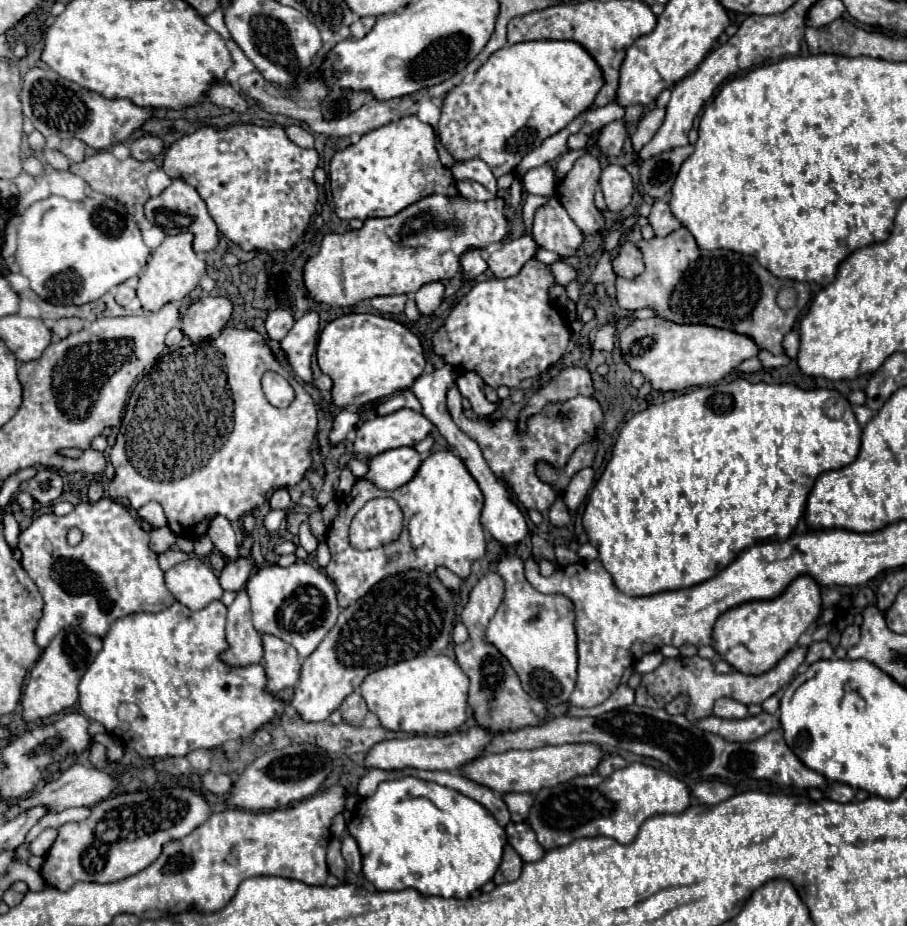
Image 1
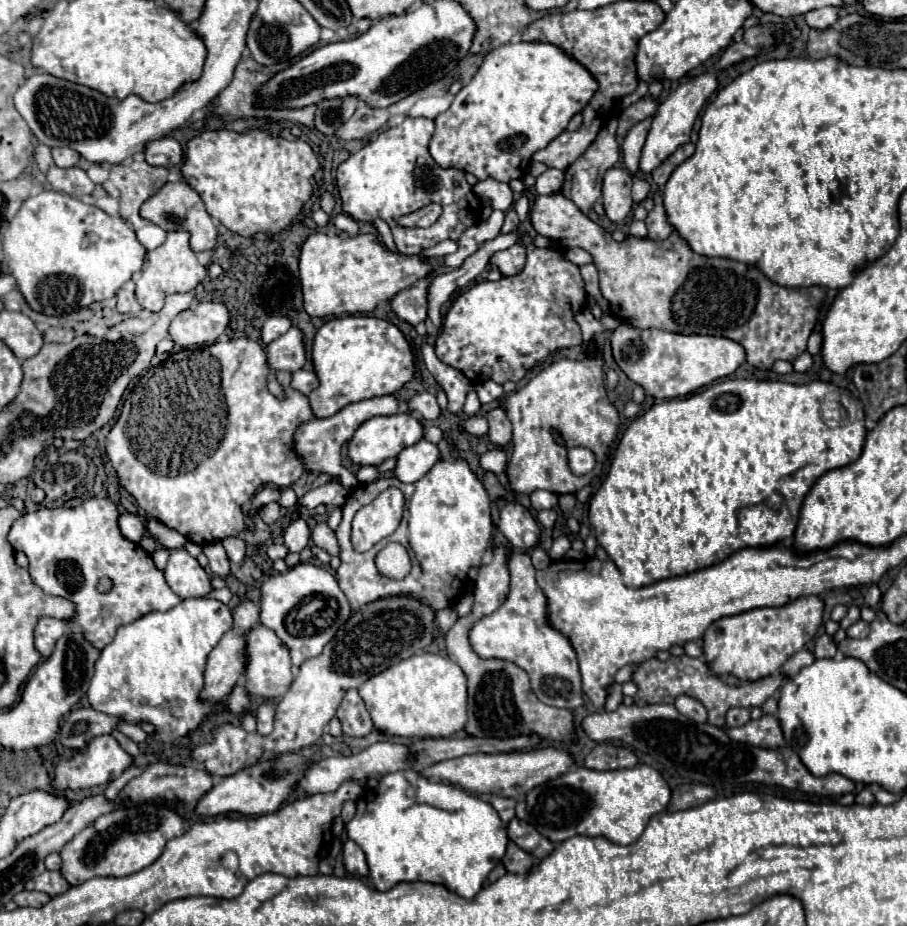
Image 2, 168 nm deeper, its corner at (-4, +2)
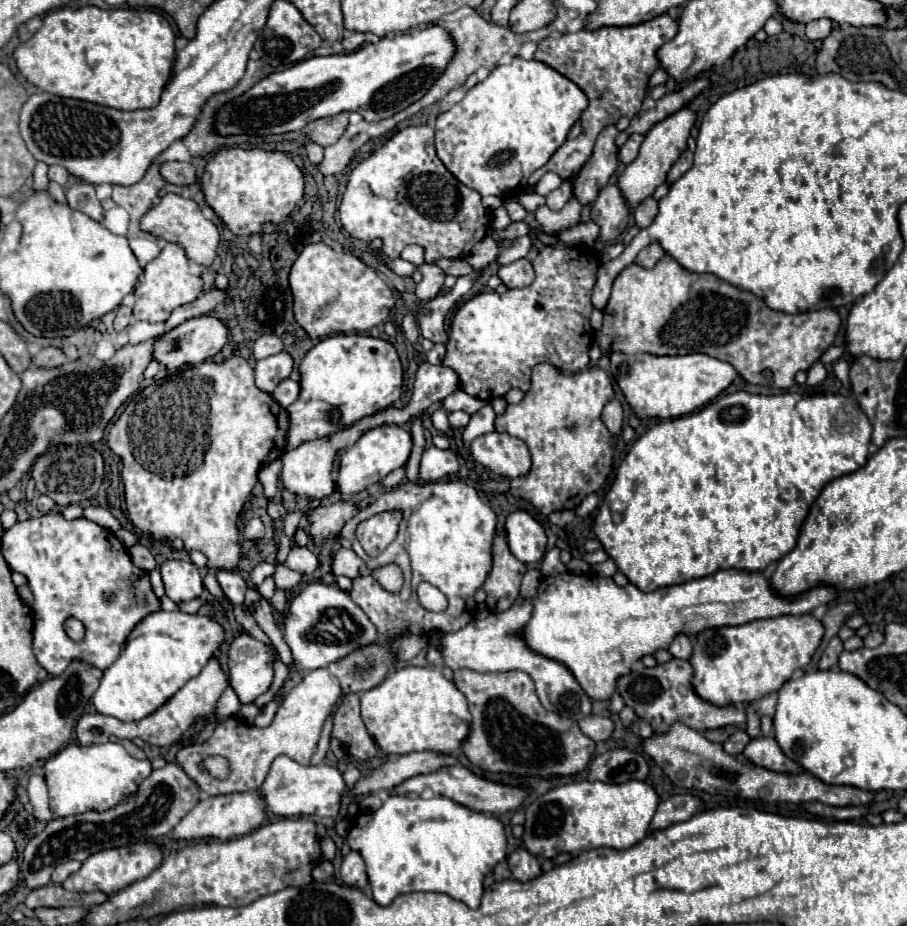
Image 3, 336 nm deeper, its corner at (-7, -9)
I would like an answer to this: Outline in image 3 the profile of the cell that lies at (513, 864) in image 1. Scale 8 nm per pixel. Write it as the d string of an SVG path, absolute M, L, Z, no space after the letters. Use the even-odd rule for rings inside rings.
M517 848L507 858L507 864L509 864L509 870L511 870L513 878L519 880L519 882L529 882L529 880L537 878L543 872L539 858L529 854L525 848Z

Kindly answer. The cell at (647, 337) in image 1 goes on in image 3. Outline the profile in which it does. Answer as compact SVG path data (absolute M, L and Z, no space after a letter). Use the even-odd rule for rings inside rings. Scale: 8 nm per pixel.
M611 354L611 374L615 376L627 404L639 418L679 418L709 404L723 392L737 372L731 364L707 354L651 356L651 354Z

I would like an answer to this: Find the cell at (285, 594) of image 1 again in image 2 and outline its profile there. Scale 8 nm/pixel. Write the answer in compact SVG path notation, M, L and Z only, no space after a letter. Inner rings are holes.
M310 561L298 563L286 573L270 575L262 581L260 591L260 623L286 643L296 667L310 657L318 657L324 645L350 617L350 605L340 591L336 577Z

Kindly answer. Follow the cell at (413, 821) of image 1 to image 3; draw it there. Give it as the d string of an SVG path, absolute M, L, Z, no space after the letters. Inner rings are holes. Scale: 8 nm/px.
M389 796L383 806L375 812L361 812L351 828L349 828L349 834L347 834L347 844L351 846L351 850L359 852L361 858L365 860L365 866L367 866L367 876L369 876L369 884L371 884L371 890L373 890L373 898L377 904L381 906L389 906L399 894L407 894L407 892L443 892L459 902L465 902L469 908L477 908L479 902L481 902L481 894L483 894L483 880L487 874L491 874L491 870L495 868L497 862L505 860L505 850L507 850L507 838L505 838L505 830L503 830L503 824L495 818L495 816L487 816L487 814L479 814L479 812L473 812L445 796L435 796L431 800L423 800L423 798L407 798L407 796Z

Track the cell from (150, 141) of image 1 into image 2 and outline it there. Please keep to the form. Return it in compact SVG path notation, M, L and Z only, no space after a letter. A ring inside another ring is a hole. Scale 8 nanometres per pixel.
M162 137L144 147L144 157L150 165L178 165L182 163L182 147L172 137Z

